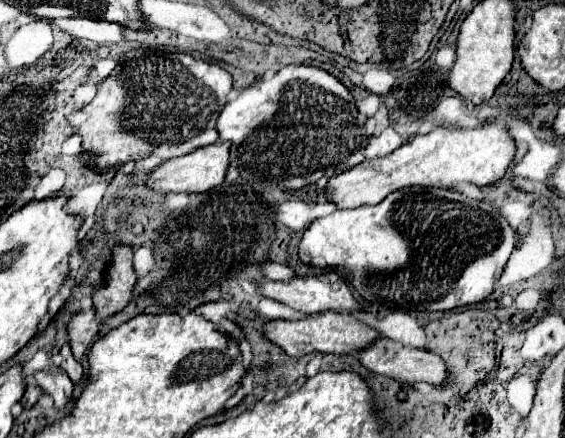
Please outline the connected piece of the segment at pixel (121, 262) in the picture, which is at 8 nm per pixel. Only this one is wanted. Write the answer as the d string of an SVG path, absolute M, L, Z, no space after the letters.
M118 242L114 244L112 262L106 270L106 286L92 290L94 308L100 320L106 320L108 316L112 316L112 312L118 312L118 308L130 302L130 292L136 284L132 258L134 252L130 246L122 246Z

